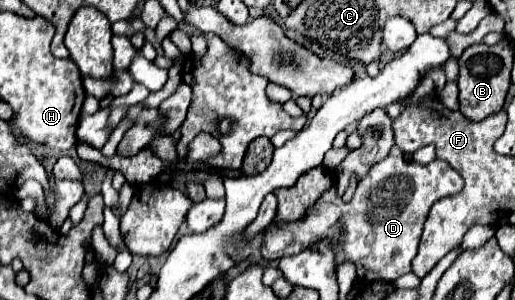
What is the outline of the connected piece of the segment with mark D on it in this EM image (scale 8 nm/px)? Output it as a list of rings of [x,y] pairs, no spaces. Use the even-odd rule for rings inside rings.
[[[387,155],[357,183],[357,191],[349,203],[343,203],[335,195],[335,187],[331,187],[313,207],[307,209],[305,219],[271,225],[267,229],[261,255],[267,261],[281,259],[327,237],[335,245],[337,265],[347,259],[353,261],[357,265],[359,281],[395,281],[411,271],[431,205],[443,197],[457,195],[461,187],[461,175],[441,159],[435,159],[429,165],[417,165],[403,157]],[[341,227],[345,227],[345,241],[339,245]]]

